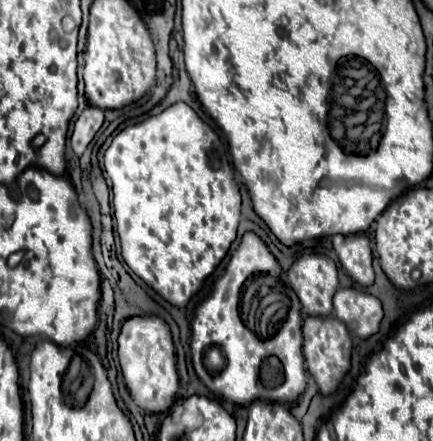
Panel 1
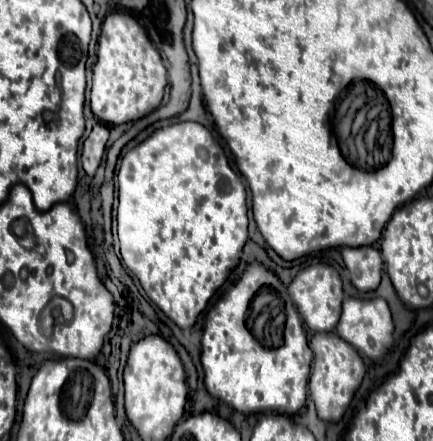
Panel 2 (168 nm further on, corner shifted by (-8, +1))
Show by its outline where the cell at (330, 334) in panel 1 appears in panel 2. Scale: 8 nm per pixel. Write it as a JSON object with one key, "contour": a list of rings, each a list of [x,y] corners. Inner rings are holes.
{"contour":[[[336,332],[314,334],[310,338],[310,348],[314,352],[314,360],[312,360],[312,374],[308,380],[308,388],[310,388],[310,398],[314,400],[314,406],[316,406],[316,414],[326,424],[340,422],[356,390],[362,384],[362,378],[366,372],[364,362],[350,344],[344,344],[344,340],[336,336]]]}

